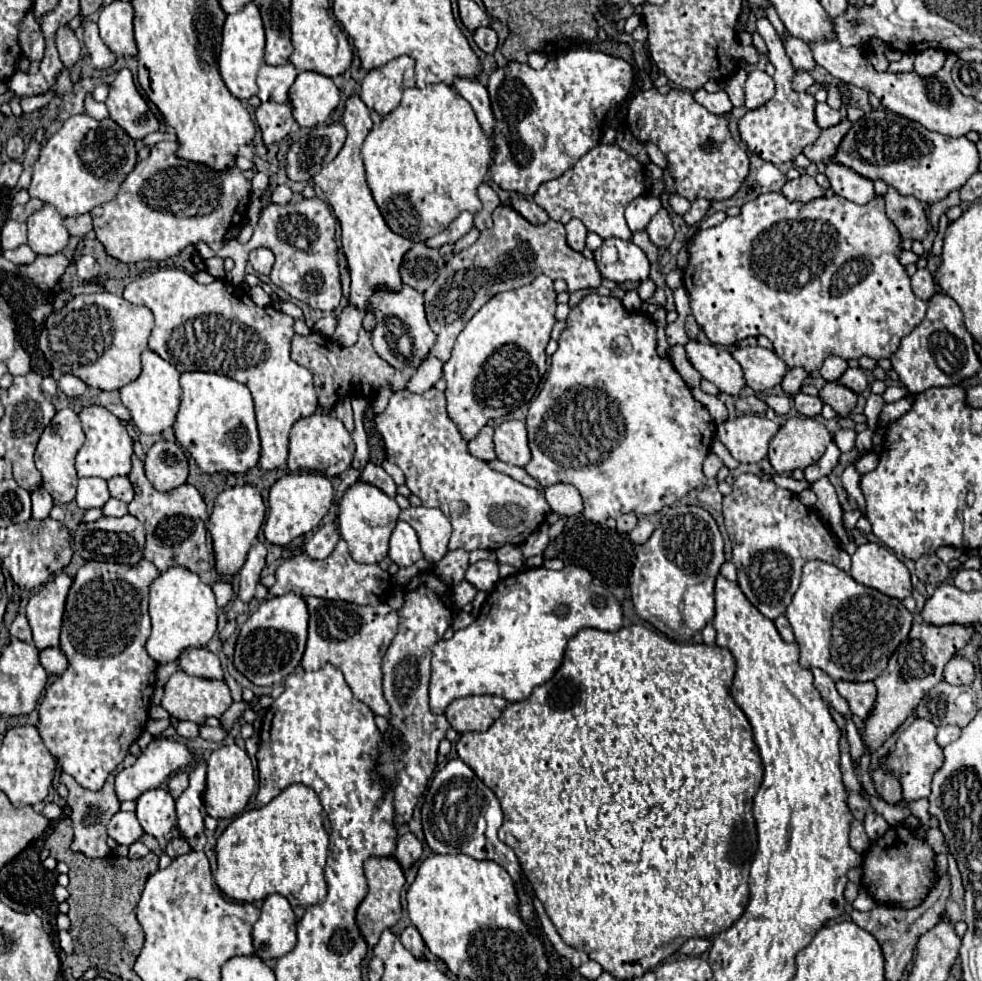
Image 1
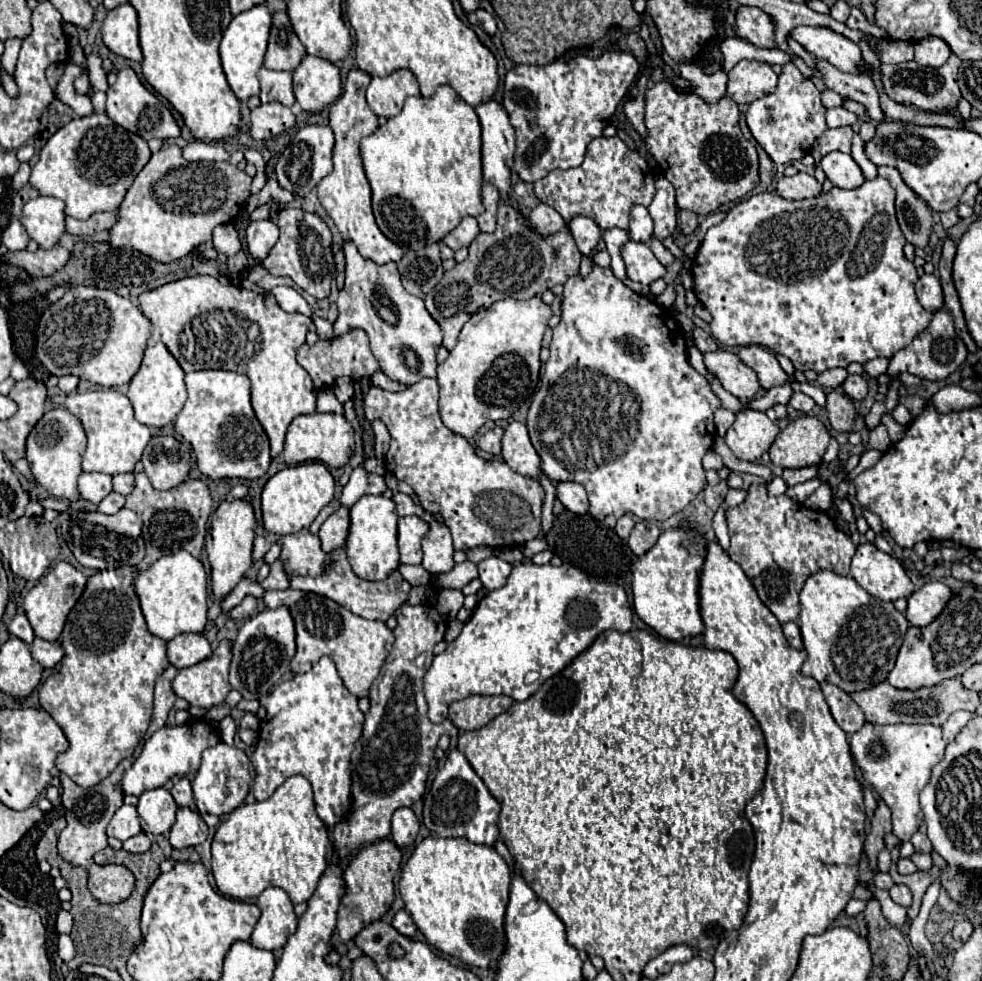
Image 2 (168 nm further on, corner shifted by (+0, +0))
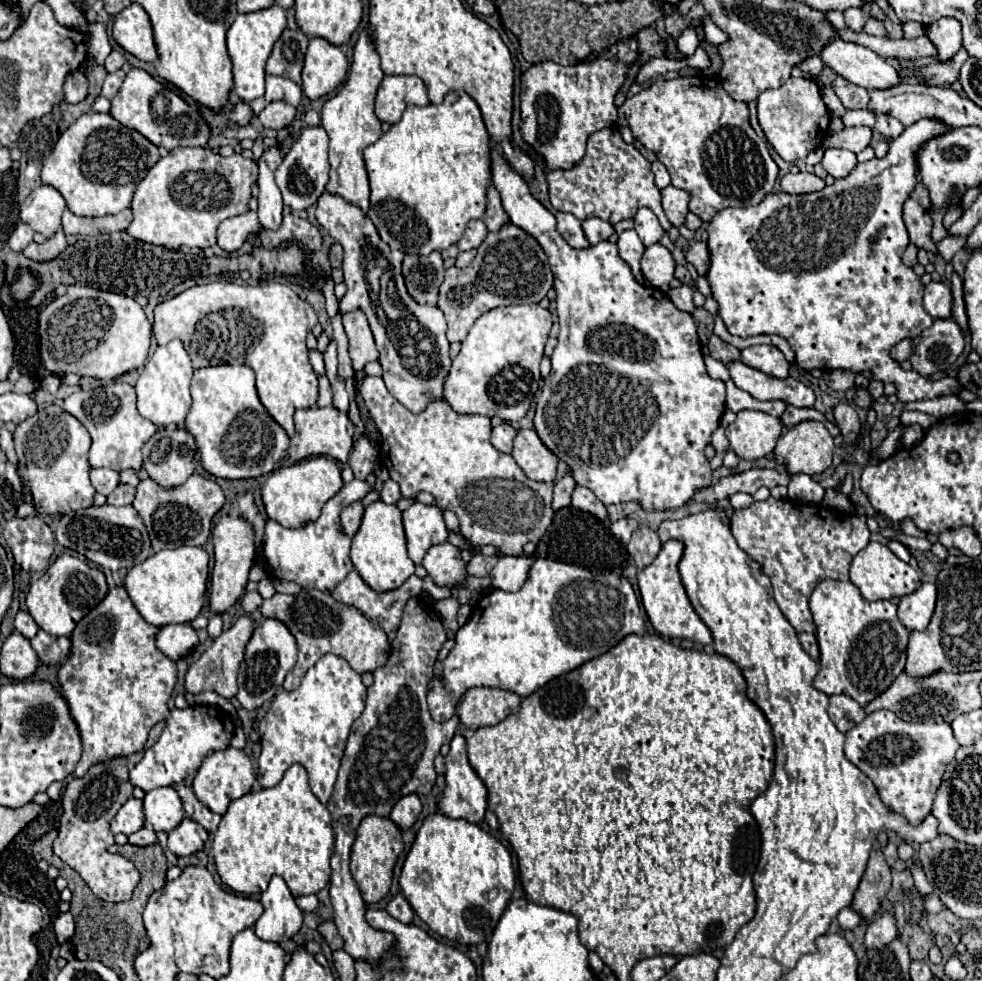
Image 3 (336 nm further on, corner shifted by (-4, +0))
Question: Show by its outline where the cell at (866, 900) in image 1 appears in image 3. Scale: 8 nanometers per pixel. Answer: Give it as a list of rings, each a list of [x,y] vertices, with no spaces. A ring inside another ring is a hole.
[[[852,906],[844,908],[844,910],[838,914],[838,922],[840,922],[840,928],[842,928],[842,930],[848,930],[848,922],[850,922],[850,924],[858,924],[860,920],[862,920],[860,914],[858,914]]]

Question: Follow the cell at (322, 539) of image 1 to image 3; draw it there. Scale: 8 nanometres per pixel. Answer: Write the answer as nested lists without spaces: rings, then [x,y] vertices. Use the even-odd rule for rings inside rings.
[[[354,502],[354,504],[350,504],[348,508],[342,510],[342,514],[340,514],[340,526],[342,526],[342,532],[344,532],[346,536],[352,538],[352,536],[358,532],[362,514],[364,514],[362,502]]]

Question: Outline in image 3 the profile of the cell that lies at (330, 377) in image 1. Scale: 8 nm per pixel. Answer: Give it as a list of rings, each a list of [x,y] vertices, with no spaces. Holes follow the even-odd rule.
[[[358,310],[352,314],[344,314],[342,322],[344,322],[344,330],[350,340],[348,352],[352,358],[352,366],[356,372],[360,372],[368,362],[378,360],[378,350],[374,346],[374,338],[368,326],[368,320]]]

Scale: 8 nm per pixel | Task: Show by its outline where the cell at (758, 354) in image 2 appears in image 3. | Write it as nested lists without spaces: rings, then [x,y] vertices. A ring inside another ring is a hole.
[[[774,346],[744,348],[740,354],[740,362],[744,362],[746,366],[752,366],[752,368],[768,374],[768,376],[776,376],[776,378],[788,378],[790,376],[788,360]]]

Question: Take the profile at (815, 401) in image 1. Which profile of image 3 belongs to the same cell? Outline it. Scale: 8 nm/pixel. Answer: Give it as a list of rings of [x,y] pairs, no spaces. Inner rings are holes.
[[[740,360],[726,364],[732,382],[752,394],[756,400],[784,400],[786,404],[798,408],[812,408],[814,406],[814,392],[812,388],[804,386],[794,378],[774,378],[756,368],[742,364]]]

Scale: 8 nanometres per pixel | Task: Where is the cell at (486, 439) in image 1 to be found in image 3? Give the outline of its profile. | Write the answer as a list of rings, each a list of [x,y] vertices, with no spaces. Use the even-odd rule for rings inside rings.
[[[504,422],[504,424],[496,426],[496,428],[492,428],[490,442],[492,442],[492,446],[496,450],[510,454],[512,452],[512,440],[514,440],[514,436],[516,436],[516,430],[508,422]]]

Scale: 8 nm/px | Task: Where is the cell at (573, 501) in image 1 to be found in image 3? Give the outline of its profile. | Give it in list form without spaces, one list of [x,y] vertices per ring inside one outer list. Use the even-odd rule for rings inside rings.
[[[576,486],[576,488],[574,488],[572,506],[578,508],[578,510],[582,510],[582,512],[590,512],[590,514],[594,514],[594,516],[600,518],[600,520],[606,520],[606,516],[608,516],[604,504],[592,494],[592,490],[588,490],[588,488],[584,488],[584,486]]]

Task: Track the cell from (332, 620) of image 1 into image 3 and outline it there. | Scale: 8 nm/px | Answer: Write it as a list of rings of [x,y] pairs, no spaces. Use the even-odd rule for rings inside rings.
[[[300,590],[300,594],[296,596],[274,594],[272,598],[264,600],[260,612],[264,618],[278,616],[278,620],[282,620],[292,630],[298,642],[298,660],[284,680],[284,690],[294,690],[296,686],[300,686],[308,668],[314,666],[326,654],[342,656],[350,664],[350,668],[356,670],[358,674],[378,670],[380,666],[386,664],[390,656],[390,642],[380,624],[362,614],[358,608],[334,600],[330,592]]]

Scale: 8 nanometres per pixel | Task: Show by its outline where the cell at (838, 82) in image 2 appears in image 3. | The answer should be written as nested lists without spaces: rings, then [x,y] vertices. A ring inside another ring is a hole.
[[[876,114],[874,130],[880,132],[884,138],[898,138],[904,132],[904,126],[900,120],[890,118],[888,114]]]

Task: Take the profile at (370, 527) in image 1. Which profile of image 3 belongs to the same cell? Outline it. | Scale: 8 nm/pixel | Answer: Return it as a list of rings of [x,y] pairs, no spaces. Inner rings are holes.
[[[376,500],[370,506],[366,506],[362,524],[360,524],[356,536],[352,538],[350,558],[354,562],[356,572],[362,576],[362,580],[378,592],[398,588],[398,586],[402,586],[402,582],[406,578],[410,578],[414,574],[414,562],[408,558],[408,552],[406,552],[402,512],[398,510],[398,506],[384,504],[382,500]]]

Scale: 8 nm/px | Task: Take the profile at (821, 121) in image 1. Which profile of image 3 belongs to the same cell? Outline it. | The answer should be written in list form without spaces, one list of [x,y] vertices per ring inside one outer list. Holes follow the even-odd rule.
[[[848,110],[840,120],[844,126],[874,126],[874,114],[870,110]]]

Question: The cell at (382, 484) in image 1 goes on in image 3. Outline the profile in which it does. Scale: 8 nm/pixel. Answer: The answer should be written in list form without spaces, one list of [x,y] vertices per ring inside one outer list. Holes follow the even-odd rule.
[[[354,478],[352,482],[344,484],[342,490],[324,504],[322,514],[316,522],[310,522],[298,530],[282,528],[278,522],[268,520],[264,536],[264,558],[270,576],[280,580],[292,580],[302,588],[316,588],[316,590],[332,590],[332,586],[344,580],[354,566],[350,560],[350,538],[342,534],[338,526],[340,512],[352,502],[362,502],[370,490],[372,486],[366,480]]]

